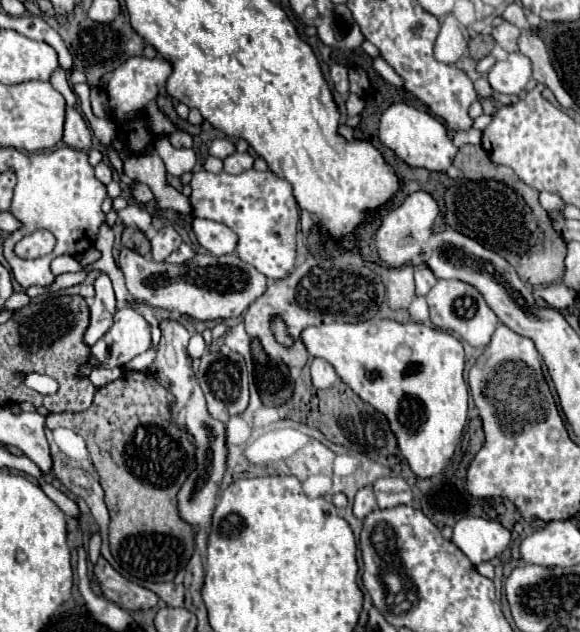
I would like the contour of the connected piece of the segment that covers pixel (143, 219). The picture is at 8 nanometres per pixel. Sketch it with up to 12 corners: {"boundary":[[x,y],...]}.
{"boundary":[[141,204],[119,210],[125,226],[147,232],[151,214]]}

